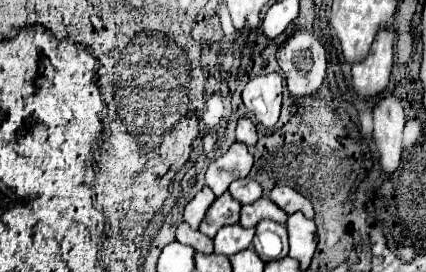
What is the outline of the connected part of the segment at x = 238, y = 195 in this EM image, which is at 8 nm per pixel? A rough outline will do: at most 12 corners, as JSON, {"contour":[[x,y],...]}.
{"contour":[[252,178],[234,180],[228,192],[240,204],[262,198],[262,188]]}

